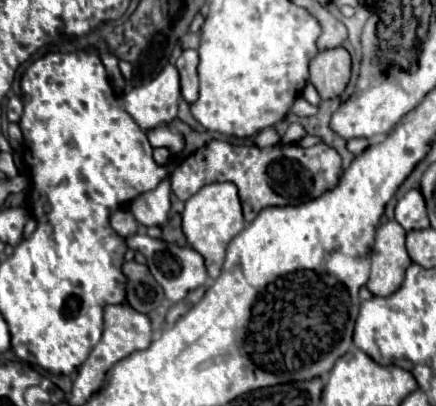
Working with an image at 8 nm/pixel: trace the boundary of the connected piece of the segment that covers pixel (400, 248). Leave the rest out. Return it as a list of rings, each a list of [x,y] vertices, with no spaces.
[[[386,221],[376,229],[376,241],[370,253],[370,261],[372,261],[372,269],[370,269],[370,279],[366,287],[370,289],[372,295],[382,295],[382,297],[392,295],[404,281],[404,271],[412,263],[406,251],[406,231],[404,227],[400,227],[400,223]]]

